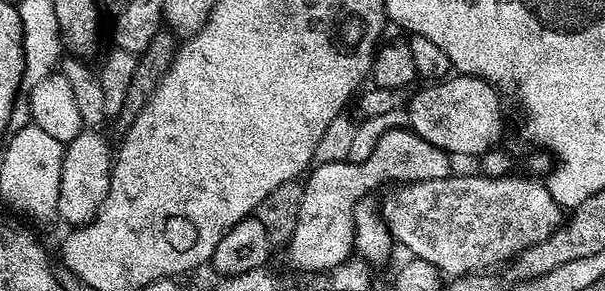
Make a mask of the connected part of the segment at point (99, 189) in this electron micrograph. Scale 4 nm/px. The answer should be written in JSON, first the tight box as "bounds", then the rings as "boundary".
{"bounds":[58,131,114,226],"boundary":[[[82,131],[72,141],[67,142],[64,150],[58,216],[69,226],[86,225],[96,217],[102,203],[108,197],[109,183],[112,180],[114,151],[98,131]]]}

